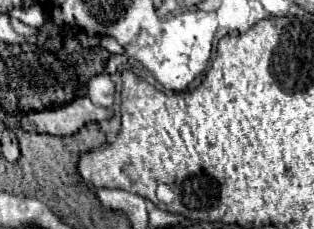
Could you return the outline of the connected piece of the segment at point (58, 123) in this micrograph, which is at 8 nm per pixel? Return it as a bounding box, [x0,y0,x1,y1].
[21,96,113,136]

